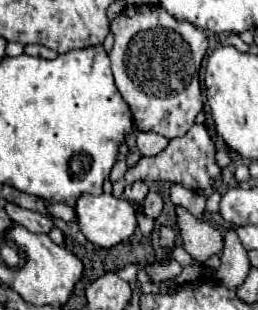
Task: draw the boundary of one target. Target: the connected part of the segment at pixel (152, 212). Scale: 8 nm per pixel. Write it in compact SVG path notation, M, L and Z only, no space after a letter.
M149 191L147 197L141 201L141 211L143 211L143 215L147 215L147 217L151 217L151 219L157 219L159 213L161 213L161 209L163 209L163 199L161 199L161 195L155 193L155 191Z

